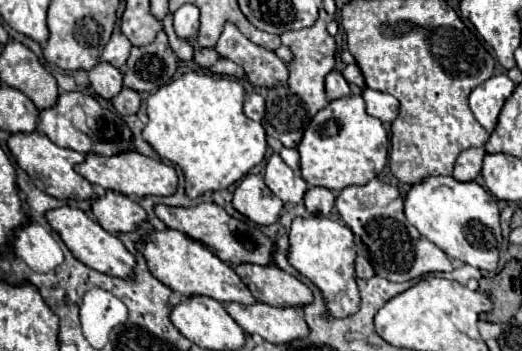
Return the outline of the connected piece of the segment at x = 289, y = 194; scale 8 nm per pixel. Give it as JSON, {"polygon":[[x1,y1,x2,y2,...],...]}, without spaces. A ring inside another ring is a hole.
{"polygon":[[277,152,267,160,265,184,277,198,293,204,299,204,307,190,305,180,299,174,295,174]]}

